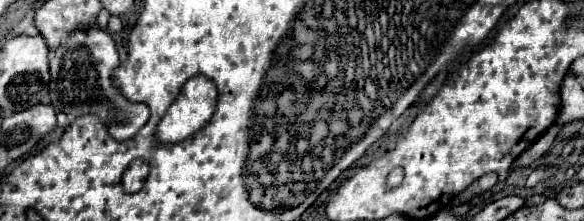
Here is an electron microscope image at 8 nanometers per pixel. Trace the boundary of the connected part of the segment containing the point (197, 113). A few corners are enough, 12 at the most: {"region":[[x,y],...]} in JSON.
{"region":[[189,79],[157,125],[177,143],[201,131],[217,107],[215,83]]}

